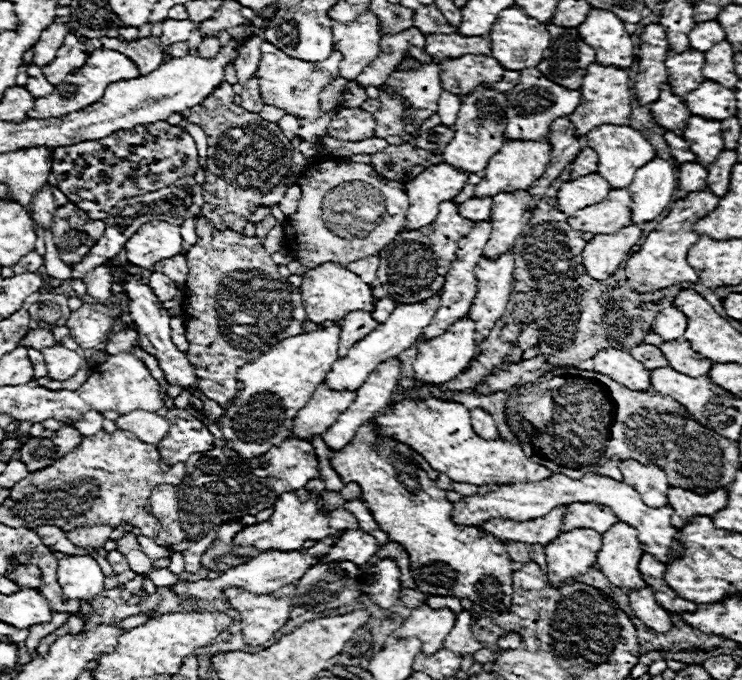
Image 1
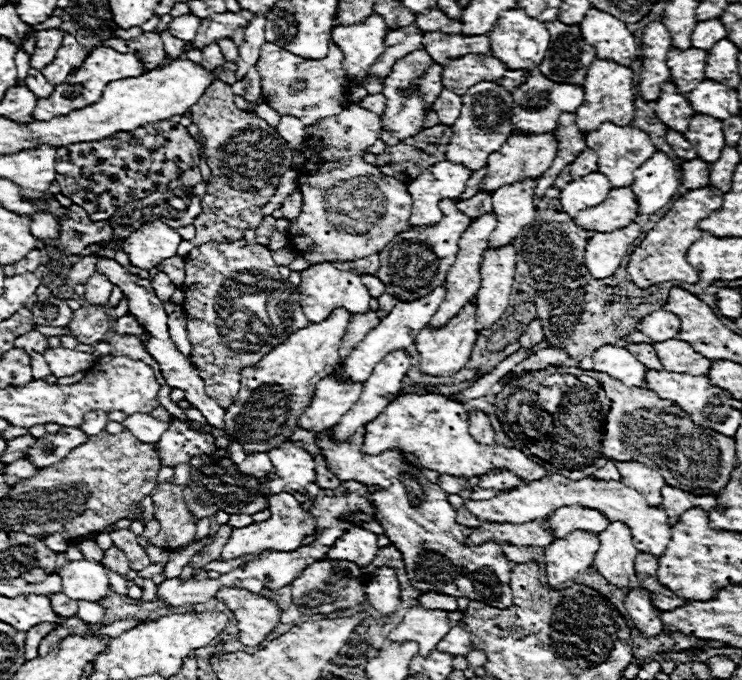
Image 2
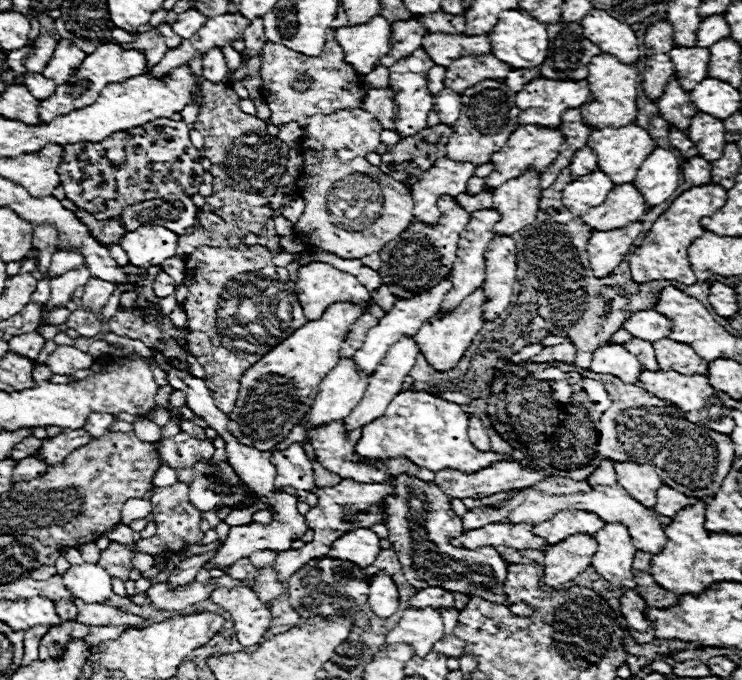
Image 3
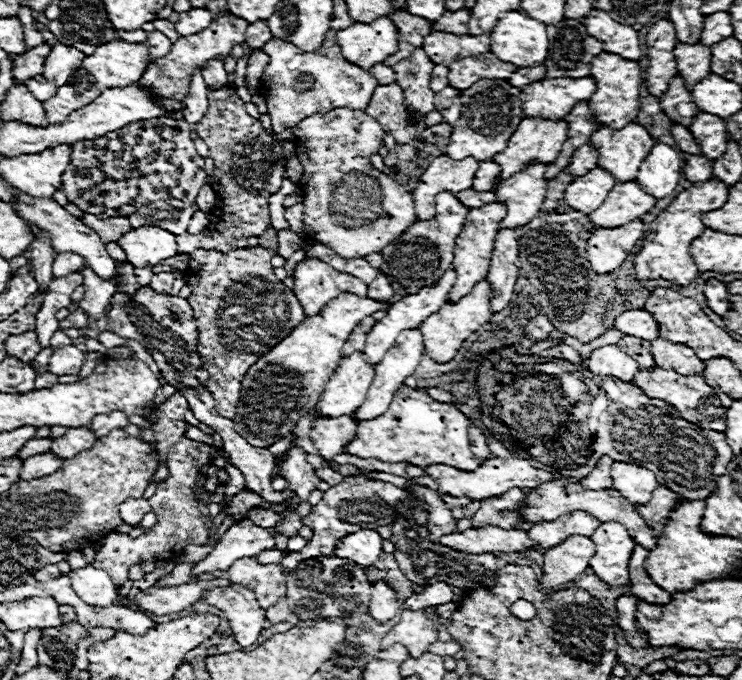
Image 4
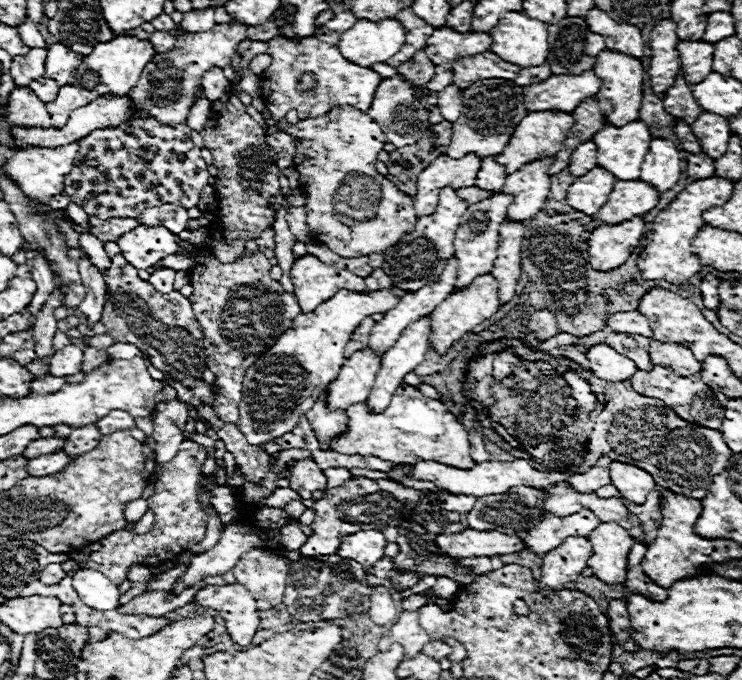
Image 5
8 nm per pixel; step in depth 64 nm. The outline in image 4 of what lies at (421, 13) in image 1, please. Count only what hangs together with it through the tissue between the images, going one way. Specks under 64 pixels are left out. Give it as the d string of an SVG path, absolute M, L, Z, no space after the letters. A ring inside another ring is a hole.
M462 8L458 12L446 12L438 22L432 22L432 30L442 30L450 34L466 34L470 20L470 8Z

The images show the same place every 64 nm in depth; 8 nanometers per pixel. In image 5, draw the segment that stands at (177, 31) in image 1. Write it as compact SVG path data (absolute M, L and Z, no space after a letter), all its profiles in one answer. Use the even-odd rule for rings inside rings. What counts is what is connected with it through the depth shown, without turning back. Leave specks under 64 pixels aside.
M214 8L190 10L190 12L182 14L182 22L178 24L178 28L182 32L206 32L206 30L212 30L214 26L216 26Z

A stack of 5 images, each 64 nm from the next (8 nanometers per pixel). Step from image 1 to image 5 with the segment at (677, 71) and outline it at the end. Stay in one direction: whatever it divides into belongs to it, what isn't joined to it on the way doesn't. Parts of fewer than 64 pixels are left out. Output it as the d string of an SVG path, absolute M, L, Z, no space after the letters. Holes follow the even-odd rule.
M680 42L678 56L682 58L682 74L688 84L702 82L712 72L714 46L708 42Z

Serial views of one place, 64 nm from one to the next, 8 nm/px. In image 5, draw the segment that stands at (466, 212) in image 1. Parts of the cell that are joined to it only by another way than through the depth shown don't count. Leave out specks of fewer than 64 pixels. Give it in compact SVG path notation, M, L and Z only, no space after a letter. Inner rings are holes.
M472 186L472 188L462 188L462 190L458 190L456 194L458 194L466 204L476 204L476 202L482 202L482 200L486 200L486 198L492 196L490 192L478 190L476 186Z

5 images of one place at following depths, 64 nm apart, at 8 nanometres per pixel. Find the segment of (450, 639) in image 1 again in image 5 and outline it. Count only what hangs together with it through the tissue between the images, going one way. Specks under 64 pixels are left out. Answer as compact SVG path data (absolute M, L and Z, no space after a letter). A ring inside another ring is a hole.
M428 642L426 646L424 646L424 650L422 650L426 656L430 656L430 658L446 658L446 656L450 656L452 654L452 648L448 646L448 644L444 644L444 642Z

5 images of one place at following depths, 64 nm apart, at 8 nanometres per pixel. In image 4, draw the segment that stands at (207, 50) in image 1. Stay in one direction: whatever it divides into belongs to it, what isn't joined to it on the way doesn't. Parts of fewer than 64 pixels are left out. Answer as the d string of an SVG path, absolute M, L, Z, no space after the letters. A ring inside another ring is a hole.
M214 58L214 62L206 62L202 76L204 76L208 88L212 88L212 90L228 86L228 72L224 68L224 62L218 58Z

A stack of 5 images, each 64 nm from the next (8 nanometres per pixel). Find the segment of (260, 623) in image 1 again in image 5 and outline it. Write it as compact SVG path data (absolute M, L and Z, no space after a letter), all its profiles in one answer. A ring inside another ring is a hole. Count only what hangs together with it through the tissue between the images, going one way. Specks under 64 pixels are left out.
M204 586L202 590L198 590L194 602L204 608L218 610L226 622L230 638L236 644L252 644L252 638L260 626L260 612L256 608L256 600L244 586Z

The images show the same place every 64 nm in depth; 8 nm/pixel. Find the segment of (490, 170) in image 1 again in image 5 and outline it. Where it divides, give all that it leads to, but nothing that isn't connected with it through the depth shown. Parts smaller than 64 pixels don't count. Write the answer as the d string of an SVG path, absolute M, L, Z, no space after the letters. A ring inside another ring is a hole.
M554 112L528 114L518 124L518 130L514 130L514 138L510 138L510 146L506 146L506 150L496 156L496 162L506 166L506 174L512 174L532 160L554 158L562 150L562 142L566 140L566 134L572 128L572 124L574 124L574 118L570 114L554 114Z

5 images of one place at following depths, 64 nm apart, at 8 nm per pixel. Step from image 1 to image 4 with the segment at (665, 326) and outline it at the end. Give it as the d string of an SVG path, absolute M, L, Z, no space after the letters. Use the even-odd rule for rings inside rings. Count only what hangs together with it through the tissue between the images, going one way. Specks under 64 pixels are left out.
M630 310L624 312L618 320L616 326L620 332L628 334L628 336L636 336L642 340L656 340L660 334L660 324L654 320L654 316L646 310Z

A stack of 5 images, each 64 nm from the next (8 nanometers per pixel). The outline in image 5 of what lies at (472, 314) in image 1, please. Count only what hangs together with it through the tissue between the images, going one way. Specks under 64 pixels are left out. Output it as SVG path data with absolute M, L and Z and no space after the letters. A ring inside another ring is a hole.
M502 222L500 238L498 238L498 258L494 260L494 274L498 282L498 298L500 306L510 302L514 296L514 288L518 284L522 272L520 246L524 238L524 224L520 222Z

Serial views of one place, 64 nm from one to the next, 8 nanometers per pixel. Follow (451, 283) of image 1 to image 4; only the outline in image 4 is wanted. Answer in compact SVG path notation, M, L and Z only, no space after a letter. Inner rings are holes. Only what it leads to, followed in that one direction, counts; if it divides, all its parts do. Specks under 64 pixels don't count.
M492 202L486 204L482 208L474 208L468 212L466 216L466 224L462 228L462 232L456 238L456 258L454 258L454 270L456 270L456 284L454 290L450 290L448 300L456 302L462 296L466 296L470 292L470 288L474 288L480 280L486 278L488 268L490 268L490 256L492 256L492 248L494 248L494 236L498 232L498 224L500 220L506 216L506 206L502 202Z

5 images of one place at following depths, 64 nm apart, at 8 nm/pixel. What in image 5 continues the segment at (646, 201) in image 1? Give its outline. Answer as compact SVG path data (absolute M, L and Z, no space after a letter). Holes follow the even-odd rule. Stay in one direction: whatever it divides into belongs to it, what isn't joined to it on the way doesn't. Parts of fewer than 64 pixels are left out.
M654 138L654 142L650 144L650 152L642 162L640 180L654 186L660 194L664 194L680 180L680 162L680 150L674 146L674 142Z

